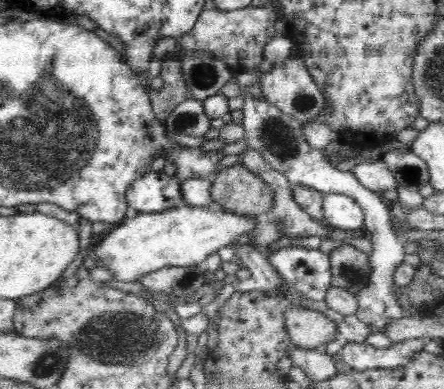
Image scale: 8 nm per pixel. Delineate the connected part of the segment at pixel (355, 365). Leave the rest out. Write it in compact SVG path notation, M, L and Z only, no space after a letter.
M425 339L405 340L392 344L387 348L374 348L366 341L363 343L347 343L337 353L348 367L355 370L372 367L395 368L404 365L414 352L423 350Z

